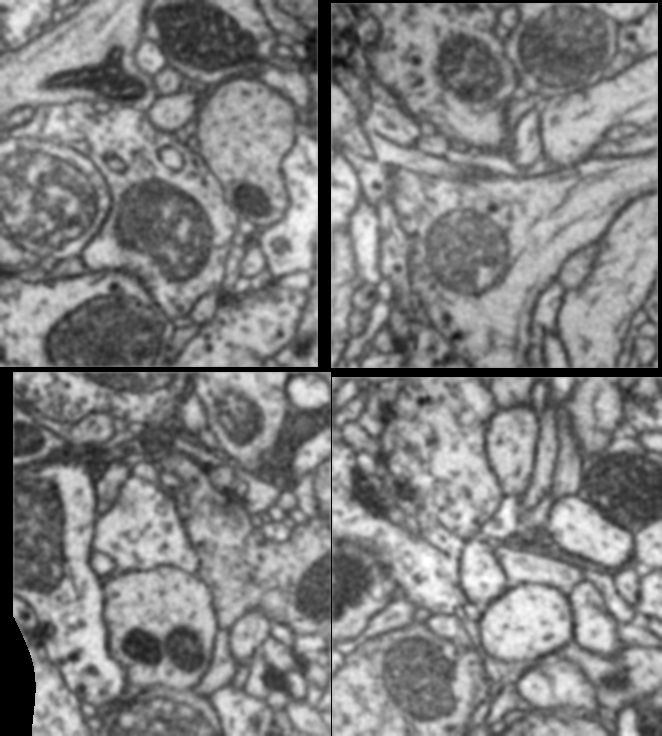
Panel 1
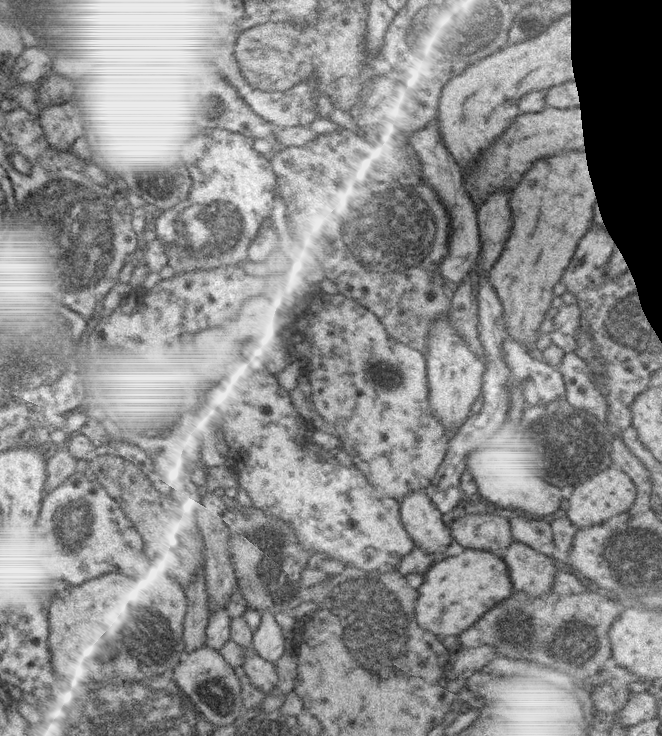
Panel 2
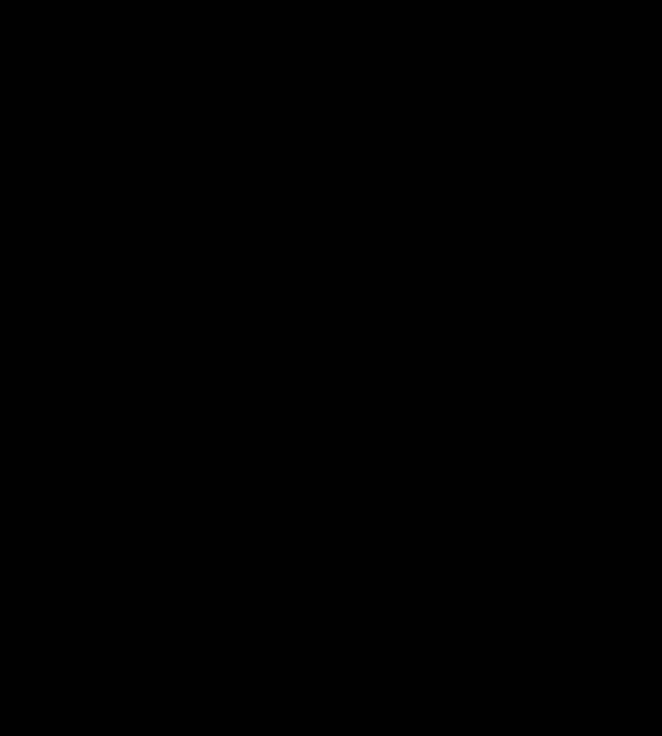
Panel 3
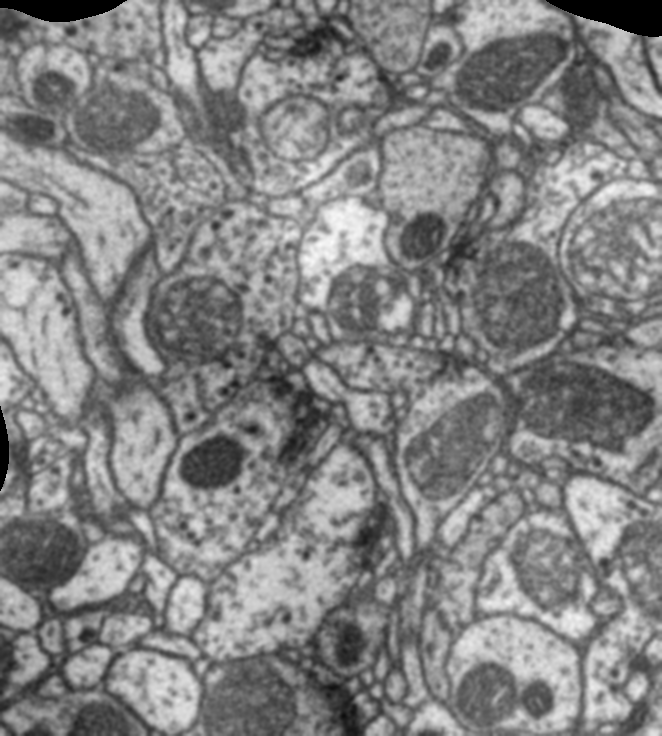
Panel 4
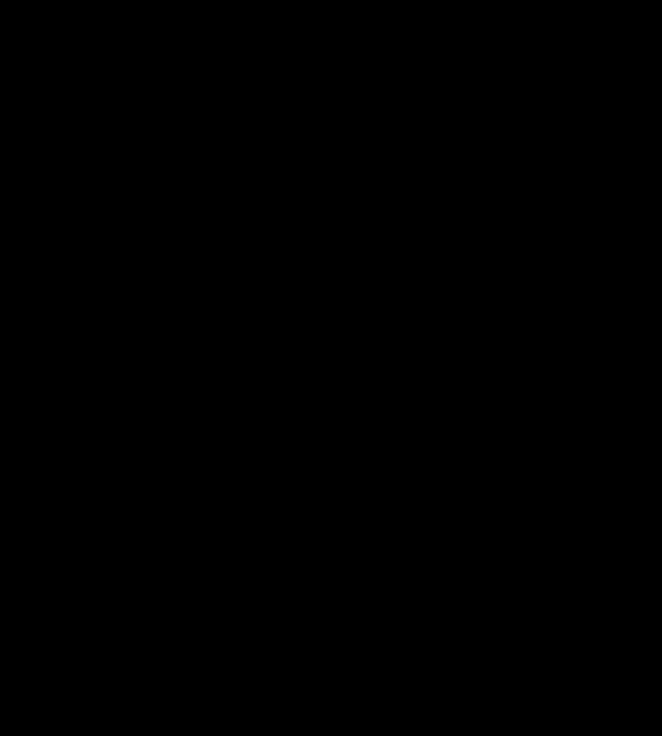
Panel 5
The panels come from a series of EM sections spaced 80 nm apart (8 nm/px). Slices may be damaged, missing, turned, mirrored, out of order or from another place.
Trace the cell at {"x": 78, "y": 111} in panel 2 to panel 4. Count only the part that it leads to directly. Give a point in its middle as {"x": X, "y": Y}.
{"x": 508, "y": 188}

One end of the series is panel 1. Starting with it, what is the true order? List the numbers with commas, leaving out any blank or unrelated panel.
1, 2, 4

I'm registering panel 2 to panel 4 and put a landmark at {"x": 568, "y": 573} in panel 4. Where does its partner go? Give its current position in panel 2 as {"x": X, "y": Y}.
{"x": 51, "y": 535}

